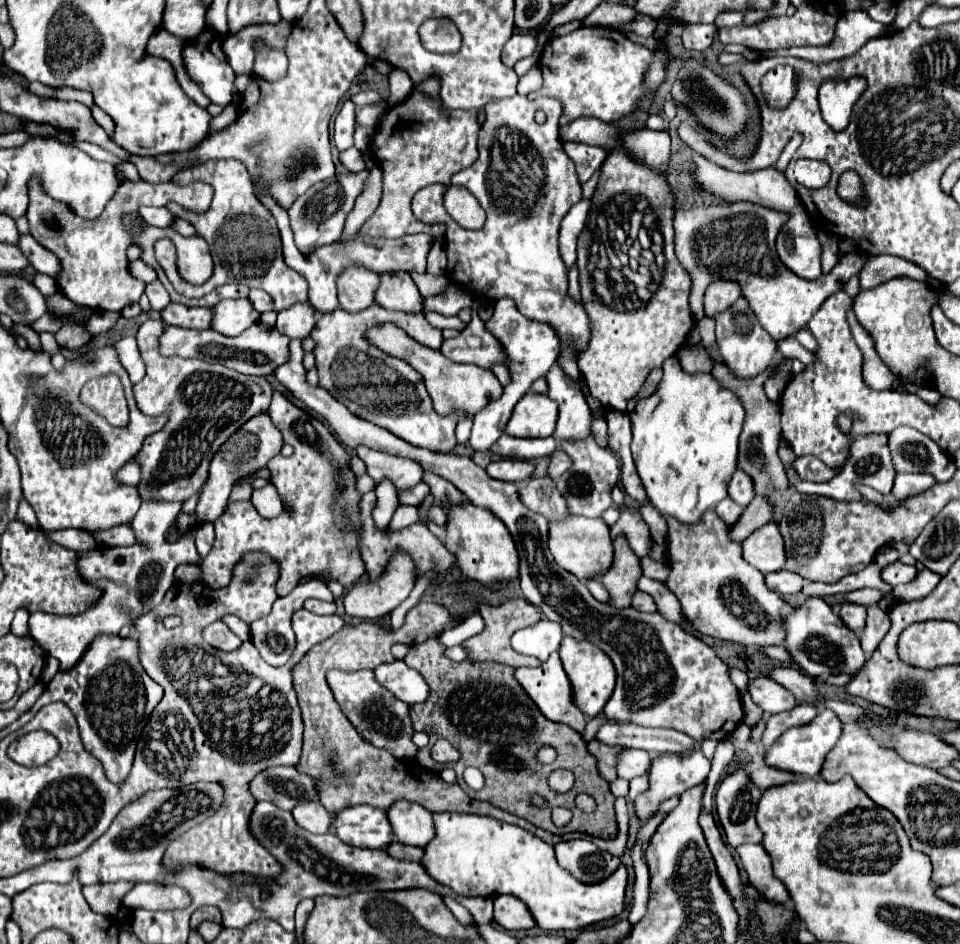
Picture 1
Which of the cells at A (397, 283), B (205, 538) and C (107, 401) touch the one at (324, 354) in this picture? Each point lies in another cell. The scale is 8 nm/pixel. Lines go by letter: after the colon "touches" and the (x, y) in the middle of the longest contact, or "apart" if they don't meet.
A: touches (397, 311)
B: apart
C: apart

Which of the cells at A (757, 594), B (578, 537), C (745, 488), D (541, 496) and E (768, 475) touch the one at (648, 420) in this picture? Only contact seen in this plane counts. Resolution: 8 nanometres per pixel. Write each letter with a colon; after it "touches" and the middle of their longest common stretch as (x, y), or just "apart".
A: touches (689, 524)
B: apart
C: touches (728, 483)
D: apart
E: touches (744, 411)

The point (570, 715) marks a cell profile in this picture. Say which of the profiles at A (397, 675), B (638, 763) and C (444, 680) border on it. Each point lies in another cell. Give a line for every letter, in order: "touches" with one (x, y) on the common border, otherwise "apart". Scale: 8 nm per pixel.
A: apart
B: apart
C: touches (540, 709)

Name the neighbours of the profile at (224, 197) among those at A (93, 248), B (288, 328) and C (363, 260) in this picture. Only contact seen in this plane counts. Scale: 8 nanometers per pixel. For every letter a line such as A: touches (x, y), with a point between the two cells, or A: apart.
A: touches (186, 184)
B: touches (291, 305)
C: touches (281, 242)

